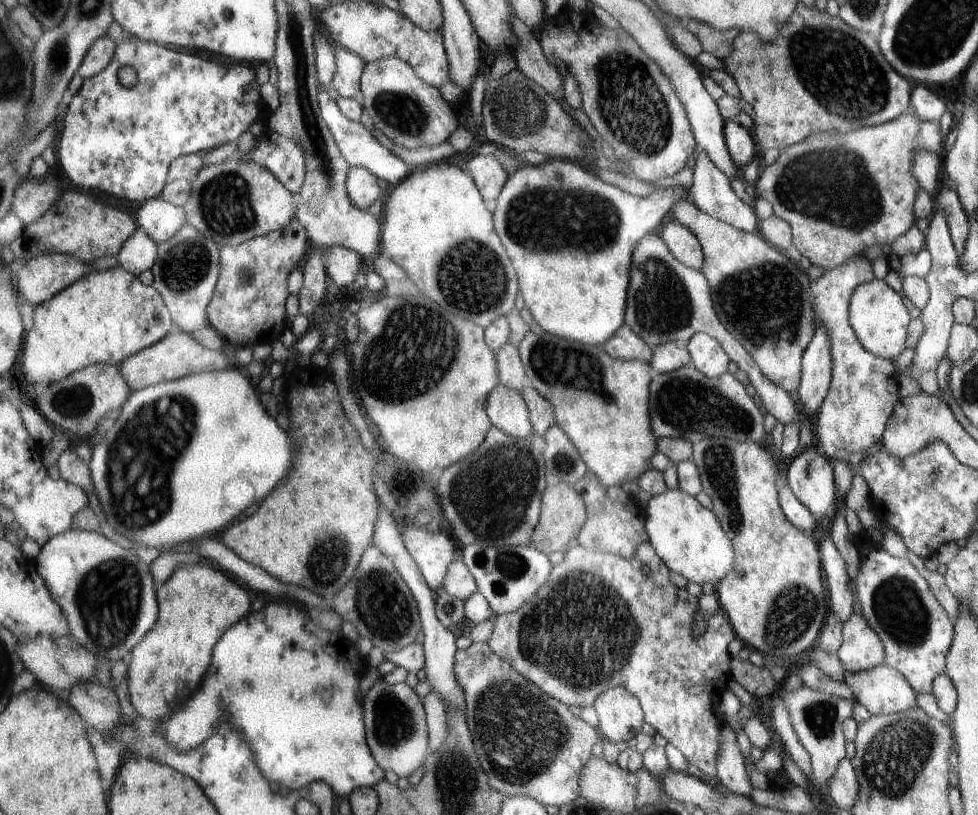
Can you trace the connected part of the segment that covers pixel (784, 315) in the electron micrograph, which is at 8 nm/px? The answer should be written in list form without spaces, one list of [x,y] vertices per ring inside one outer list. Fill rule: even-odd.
[[[680,201],[669,214],[670,220],[680,221],[692,229],[700,239],[706,262],[701,271],[710,282],[714,305],[719,319],[755,359],[760,372],[788,394],[796,392],[801,383],[801,360],[806,347],[818,327],[813,310],[810,280],[805,270],[787,253],[773,247],[759,232],[749,233],[726,224],[705,213],[696,203]]]

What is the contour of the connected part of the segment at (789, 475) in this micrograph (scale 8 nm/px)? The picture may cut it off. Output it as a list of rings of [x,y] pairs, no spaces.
[[[812,447],[800,450],[792,459],[786,472],[786,480],[793,495],[818,518],[818,520],[828,516],[828,512],[833,512],[836,506],[838,506],[832,461],[818,454]]]

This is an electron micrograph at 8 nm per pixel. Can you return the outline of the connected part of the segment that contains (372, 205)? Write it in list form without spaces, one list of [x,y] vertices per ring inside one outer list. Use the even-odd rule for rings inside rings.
[[[351,167],[348,188],[352,200],[365,211],[378,209],[384,189],[380,188],[380,178],[369,168]]]

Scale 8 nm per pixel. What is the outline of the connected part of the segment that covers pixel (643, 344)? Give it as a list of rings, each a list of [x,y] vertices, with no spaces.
[[[627,324],[603,344],[613,357],[623,361],[645,360],[652,364],[655,352],[643,338],[640,338]]]

